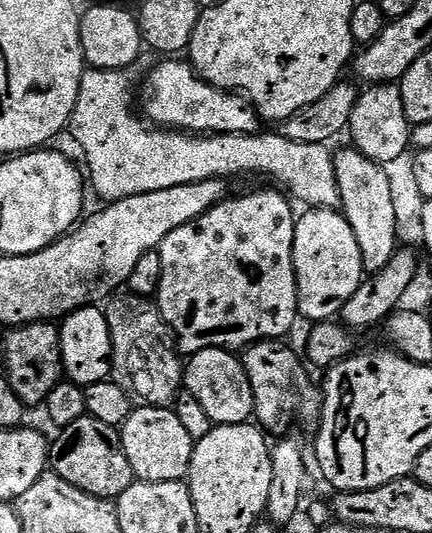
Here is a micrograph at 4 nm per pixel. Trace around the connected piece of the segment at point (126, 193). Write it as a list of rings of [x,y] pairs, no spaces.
[[[87,68],[82,74],[74,114],[70,117],[68,133],[82,148],[89,184],[92,189],[94,184],[103,202],[184,187],[184,183],[204,183],[208,179],[221,181],[242,177],[245,173],[263,173],[266,177],[275,177],[279,186],[286,185],[282,187],[295,202],[303,201],[310,209],[341,210],[335,154],[329,144],[296,143],[280,131],[195,135],[151,127],[139,114],[138,118],[133,113],[134,105],[136,109],[134,72],[133,68]]]

